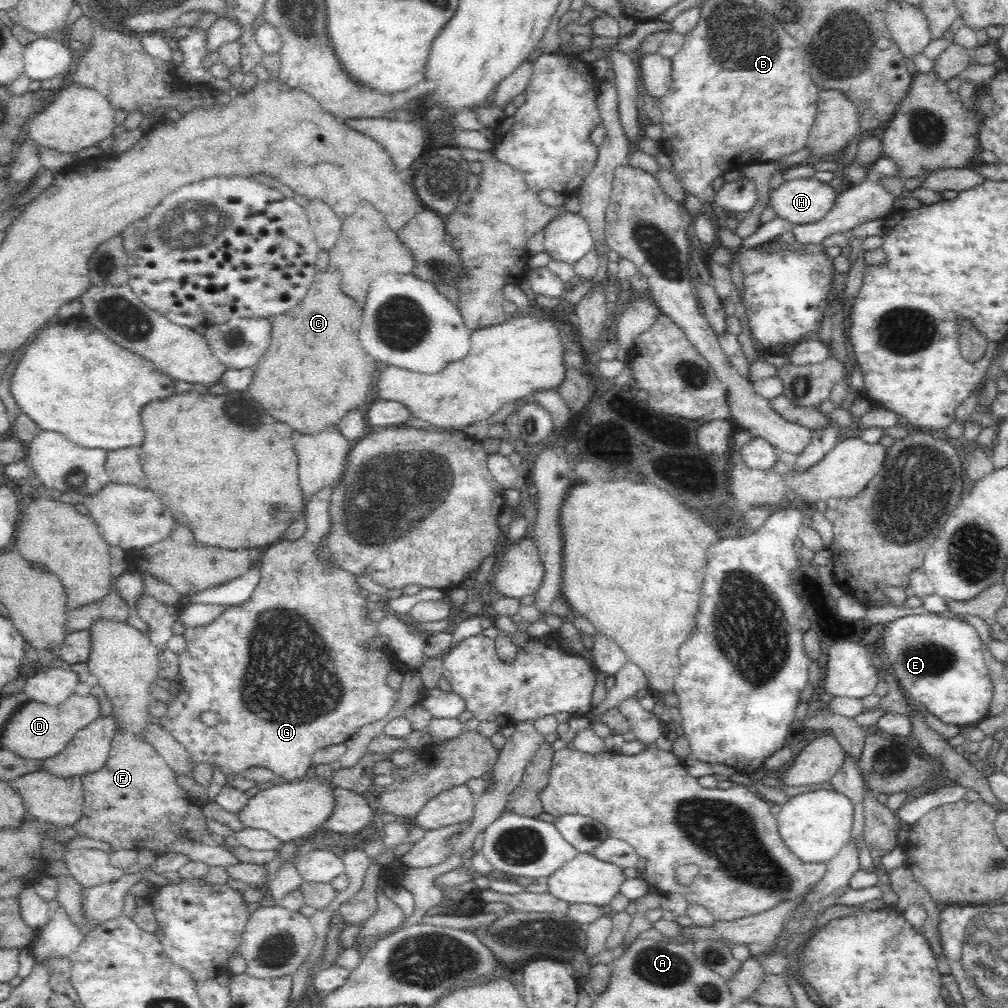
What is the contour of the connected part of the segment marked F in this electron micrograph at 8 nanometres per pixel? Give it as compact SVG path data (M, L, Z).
M97 619L88 629L90 638L90 658L88 668L90 674L98 679L97 688L108 697L112 704L111 716L114 719L116 730L110 745L107 763L96 772L81 776L83 784L83 815L78 822L71 825L74 831L82 837L96 841L110 843L111 850L154 850L158 855L168 852L185 854L188 860L203 862L208 866L227 867L238 859L208 828L208 819L202 813L202 806L184 791L176 781L177 774L169 768L166 761L158 751L144 739L146 724L154 722L155 718L148 711L149 702L154 700L151 689L158 679L160 650L138 629L126 621L112 621L110 619Z

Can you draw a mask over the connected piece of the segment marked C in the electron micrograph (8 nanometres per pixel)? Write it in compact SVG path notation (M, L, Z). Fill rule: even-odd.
M328 266L325 271L317 271L314 282L310 285L306 296L292 310L280 314L280 316L274 316L271 321L271 343L268 347L268 351L264 352L264 357L260 359L260 362L254 367L254 376L252 382L248 385L246 392L249 393L253 400L256 400L270 416L274 416L274 420L278 422L284 422L288 426L292 426L292 430L296 432L305 432L305 434L313 434L314 432L320 432L328 426L337 426L346 412L350 412L352 408L358 408L366 402L366 396L368 396L368 390L370 390L370 384L372 384L372 376L376 372L376 359L372 359L360 346L358 342L358 328L362 324L362 310L361 306L355 300L346 296L341 289L341 274L337 268Z

